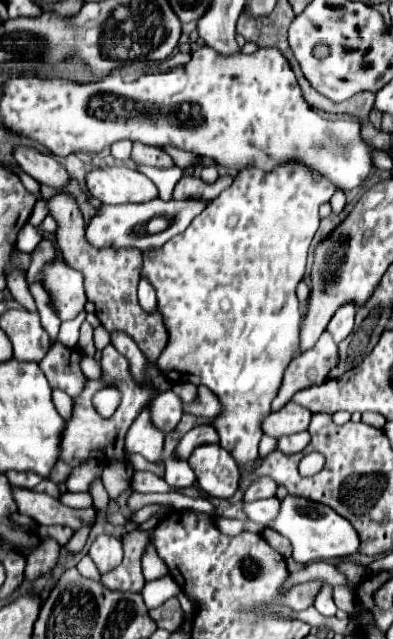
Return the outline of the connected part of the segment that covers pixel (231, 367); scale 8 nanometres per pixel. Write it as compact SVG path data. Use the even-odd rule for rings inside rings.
M282 163L274 167L274 171L260 171L258 167L244 167L242 171L236 173L234 183L226 191L222 191L222 195L218 195L218 199L214 199L206 207L206 211L202 211L184 233L176 235L162 247L152 247L152 249L142 251L142 275L140 277L148 279L150 285L156 289L158 313L162 315L166 323L166 331L168 331L168 343L164 351L160 353L156 365L166 377L168 377L168 371L178 371L184 375L198 377L218 397L222 411L212 421L212 427L218 431L220 447L224 447L234 457L238 469L242 469L242 463L250 463L250 459L258 457L258 441L262 437L260 423L270 413L270 403L282 385L284 369L288 367L292 357L298 353L298 329L300 329L302 313L300 313L300 303L296 299L296 285L305 275L310 243L320 225L318 209L322 203L330 201L332 195L334 195L334 183L328 183L328 179L322 179L316 171L310 171L310 167L302 163Z

